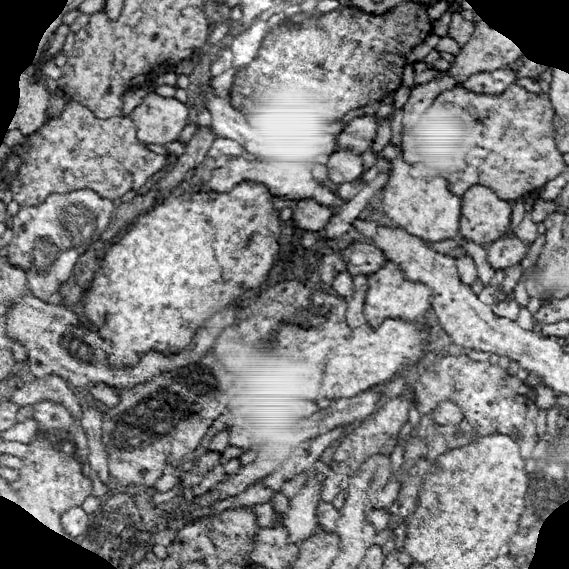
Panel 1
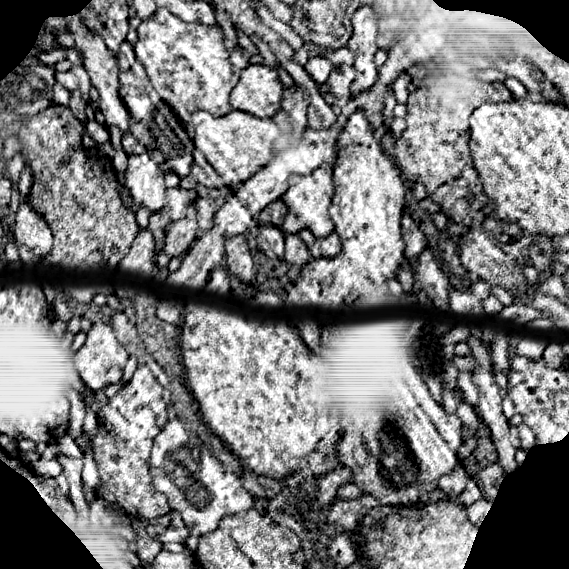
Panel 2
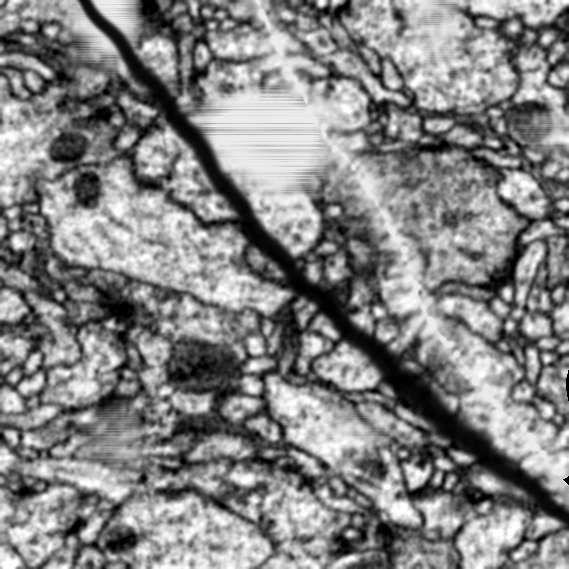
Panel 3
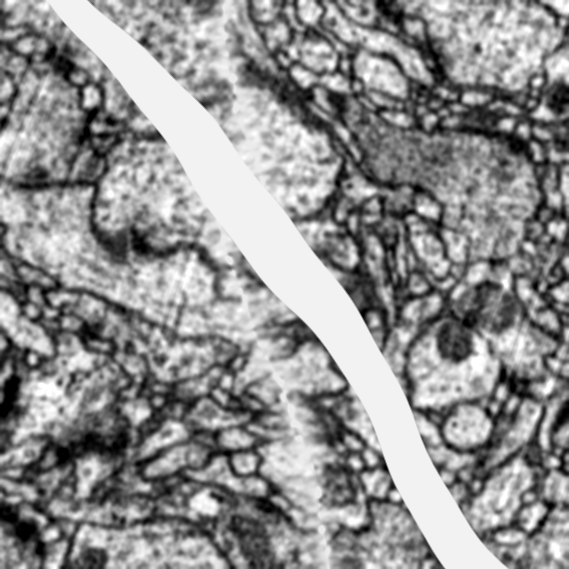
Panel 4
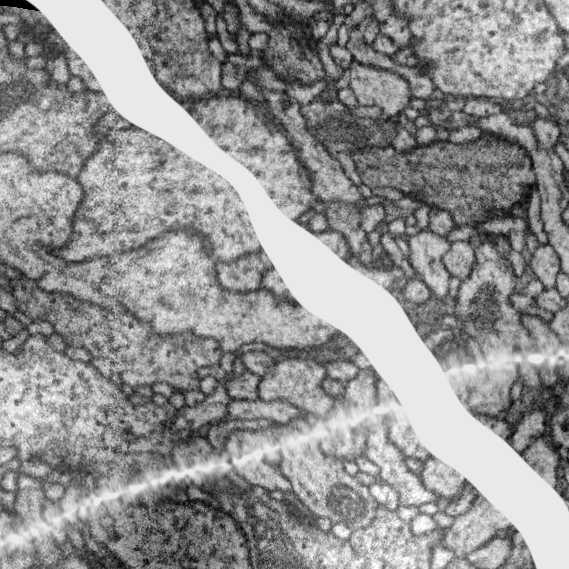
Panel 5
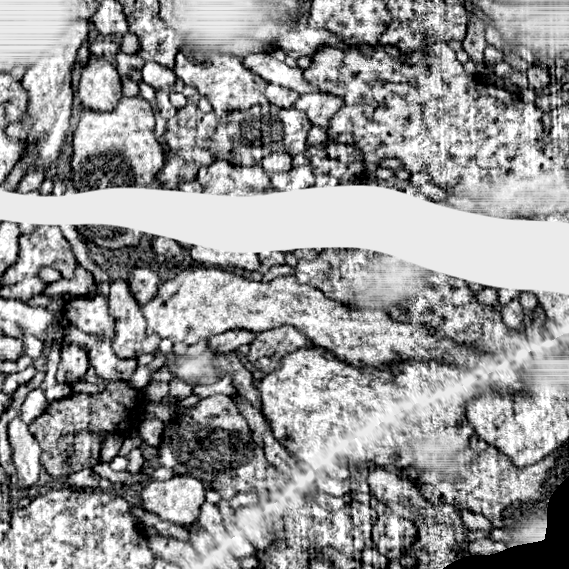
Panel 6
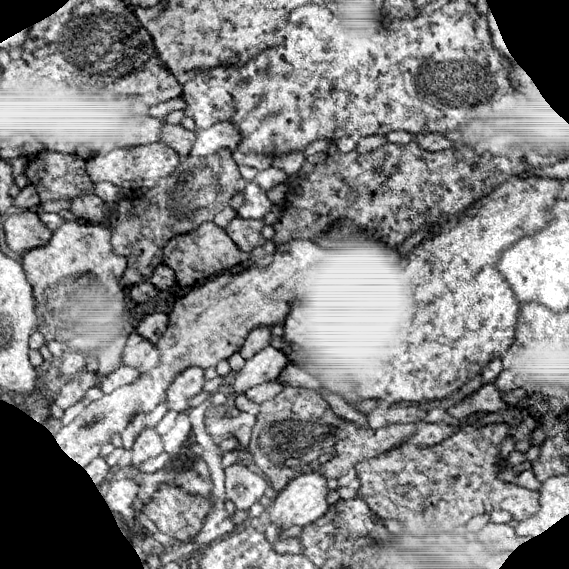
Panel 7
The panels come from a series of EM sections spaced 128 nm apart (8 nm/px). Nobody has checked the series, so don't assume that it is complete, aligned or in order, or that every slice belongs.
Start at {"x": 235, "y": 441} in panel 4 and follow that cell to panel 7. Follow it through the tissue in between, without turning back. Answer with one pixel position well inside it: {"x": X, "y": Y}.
{"x": 198, "y": 188}

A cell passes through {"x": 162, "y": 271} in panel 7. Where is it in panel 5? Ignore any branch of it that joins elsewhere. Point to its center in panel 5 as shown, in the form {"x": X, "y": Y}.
{"x": 332, "y": 388}

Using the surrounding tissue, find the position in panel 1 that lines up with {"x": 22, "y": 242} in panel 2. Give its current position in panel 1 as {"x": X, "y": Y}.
{"x": 315, "y": 14}

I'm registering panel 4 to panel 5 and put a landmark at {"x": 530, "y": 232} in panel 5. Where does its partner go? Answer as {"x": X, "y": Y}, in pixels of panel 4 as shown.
{"x": 531, "y": 228}

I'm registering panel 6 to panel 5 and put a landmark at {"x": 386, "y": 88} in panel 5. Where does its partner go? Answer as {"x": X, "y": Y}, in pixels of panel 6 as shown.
{"x": 175, "y": 498}

